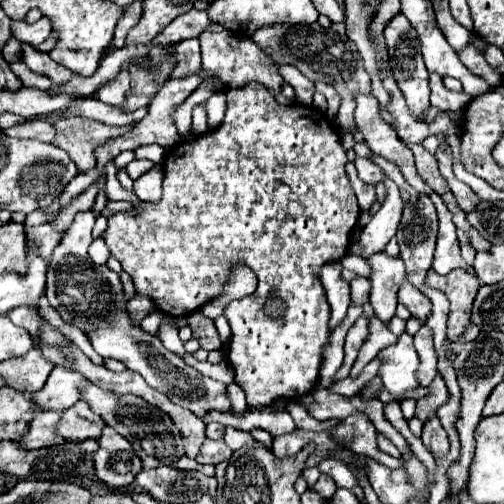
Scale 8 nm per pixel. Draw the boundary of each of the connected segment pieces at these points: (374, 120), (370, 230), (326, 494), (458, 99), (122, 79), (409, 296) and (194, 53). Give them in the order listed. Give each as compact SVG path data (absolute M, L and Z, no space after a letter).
M356 94L354 100L356 100L354 120L356 120L358 130L364 134L364 142L368 144L368 148L384 156L386 160L398 164L406 182L418 192L430 196L432 188L416 174L412 152L400 142L396 132L380 118L378 100L372 94Z
M384 178L382 182L388 194L382 202L382 208L372 216L372 220L362 228L362 234L360 234L364 258L384 250L388 240L396 234L396 228L402 218L402 198L400 198L398 186L390 178Z
M322 474L322 476L320 476L320 480L318 480L318 482L316 482L316 486L314 486L314 492L320 492L320 494L322 494L322 498L330 500L330 498L332 498L332 494L336 492L336 482L334 482L330 476Z
M430 74L428 82L430 82L430 90L432 90L430 102L434 106L438 106L440 110L446 110L446 112L464 110L468 106L468 102L472 102L472 98L474 98L466 92L444 92L444 84L442 84L440 74Z
M122 70L114 82L108 82L106 86L100 88L100 94L96 94L96 98L104 104L122 106L126 102L128 90L130 90L130 76L126 70Z
M408 280L400 286L400 290L398 290L398 300L412 312L412 316L420 318L422 322L424 322L426 316L430 314L430 308L432 308L430 300L428 300L420 290L416 290L416 286L412 286Z
M198 38L182 40L176 44L176 54L178 54L178 64L172 70L170 78L186 78L188 74L200 74L200 42Z

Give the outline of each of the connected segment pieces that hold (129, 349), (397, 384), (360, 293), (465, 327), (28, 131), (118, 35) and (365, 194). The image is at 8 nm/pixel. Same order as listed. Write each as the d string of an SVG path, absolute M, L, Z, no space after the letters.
M92 212L76 214L72 226L68 228L68 234L56 246L46 272L46 298L50 306L60 314L64 322L80 328L90 340L92 348L102 358L116 358L124 362L130 370L142 374L152 388L160 390L162 394L168 394L174 404L188 408L198 418L212 410L230 410L232 403L226 394L226 384L200 376L182 358L168 352L160 338L144 332L138 324L134 324L126 310L128 298L124 294L120 276L112 272L106 264L96 266L88 256L88 248L94 240L94 222L96 218Z
M404 332L394 346L384 348L378 356L382 358L382 366L380 366L378 374L380 374L386 390L394 396L394 400L402 402L402 398L408 390L414 390L420 386L418 376L416 376L420 358L414 350L412 336Z
M354 278L352 282L350 282L350 288L352 288L352 302L354 304L364 304L364 302L368 302L368 292L370 292L370 284L368 284L368 280L366 278Z
M456 268L446 276L438 276L434 270L428 272L426 284L438 288L450 300L448 314L448 340L450 342L472 342L478 336L478 328L470 324L470 310L480 288L476 274Z
M32 120L32 122L20 124L20 126L8 128L4 132L12 138L34 138L40 142L54 142L54 136L56 136L56 128L42 120Z
M134 2L130 6L124 8L124 16L120 18L118 26L116 26L116 32L114 32L114 46L116 48L122 48L124 46L124 40L126 40L126 34L130 32L130 28L134 28L142 18L142 2Z
M352 162L346 164L346 174L348 174L350 182L352 182L352 188L354 188L354 192L356 192L356 198L358 198L360 208L362 208L362 210L370 210L372 202L376 200L376 192L374 192L374 188L368 186L368 184L364 184L364 182L358 178L356 168L354 168Z

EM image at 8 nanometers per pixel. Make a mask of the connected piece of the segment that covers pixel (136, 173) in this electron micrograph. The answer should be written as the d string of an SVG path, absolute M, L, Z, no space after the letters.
M132 160L132 162L126 166L126 172L128 172L128 176L130 176L132 180L136 180L136 178L140 178L142 174L146 174L152 166L154 166L154 162L150 162L150 160Z

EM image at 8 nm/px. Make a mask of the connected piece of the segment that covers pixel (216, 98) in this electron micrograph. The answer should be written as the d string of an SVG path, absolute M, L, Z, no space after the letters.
M214 94L212 98L206 100L206 110L212 120L222 120L226 112L226 96L224 94Z

